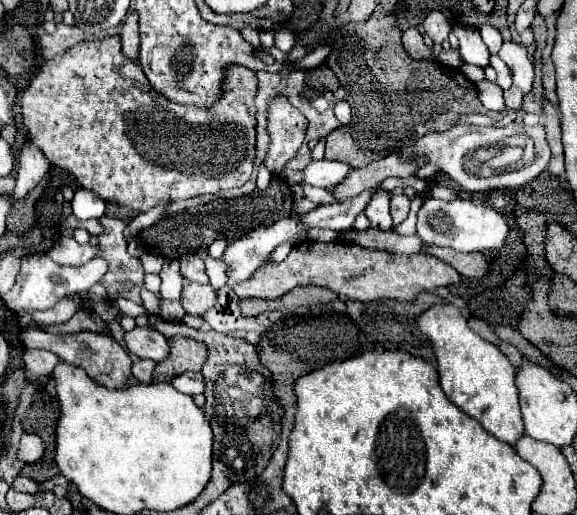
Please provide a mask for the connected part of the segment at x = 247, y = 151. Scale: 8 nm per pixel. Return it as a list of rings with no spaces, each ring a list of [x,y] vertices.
[[[108,35],[104,39],[82,41],[82,43],[74,45],[72,49],[68,49],[64,55],[58,55],[58,57],[46,61],[40,67],[40,71],[36,73],[36,77],[32,79],[32,83],[26,89],[26,93],[22,95],[20,105],[22,105],[24,125],[28,127],[30,141],[46,155],[46,159],[52,165],[58,165],[58,167],[70,171],[84,189],[94,191],[104,201],[112,201],[112,203],[130,207],[134,211],[148,211],[150,207],[154,207],[154,205],[158,205],[162,201],[180,201],[180,199],[190,199],[190,197],[198,197],[198,195],[206,195],[206,193],[218,193],[218,191],[242,187],[250,179],[250,173],[252,173],[252,167],[254,167],[254,157],[256,157],[256,117],[254,117],[256,115],[256,103],[254,103],[256,91],[258,91],[258,77],[254,75],[254,71],[250,71],[246,67],[240,67],[240,65],[234,65],[226,73],[224,95],[220,97],[220,101],[214,107],[210,107],[210,109],[196,109],[196,107],[172,103],[166,97],[158,95],[150,87],[150,83],[146,81],[138,61],[130,61],[130,59],[126,59],[122,55],[122,51],[120,51],[120,37],[118,35]]]

